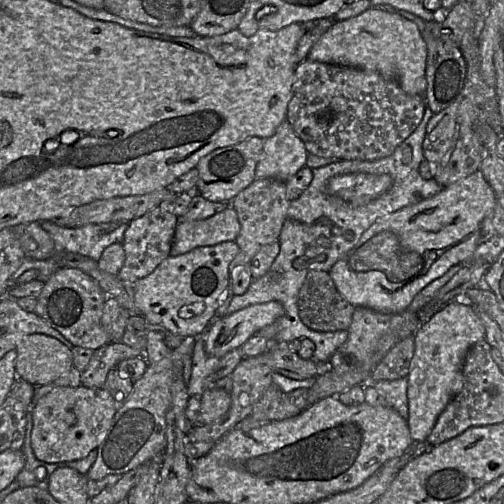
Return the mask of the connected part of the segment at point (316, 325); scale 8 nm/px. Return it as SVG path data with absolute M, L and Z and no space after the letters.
M309 271L298 293L300 320L311 330L348 330L355 306L338 292L327 271Z

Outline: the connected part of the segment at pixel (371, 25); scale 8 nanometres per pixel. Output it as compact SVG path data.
M373 7L356 17L335 21L312 46L307 59L377 72L387 80L396 81L409 95L424 95L427 86L427 46L416 24Z

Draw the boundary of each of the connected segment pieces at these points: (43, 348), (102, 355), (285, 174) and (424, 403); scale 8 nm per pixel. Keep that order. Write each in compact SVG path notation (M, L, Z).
M45 334L24 336L16 350L16 375L33 386L50 384L73 367L71 349Z
M123 342L109 343L97 350L84 369L80 372L81 385L88 388L103 388L108 372L117 368L125 359L137 358L143 355L143 351L132 348Z
M285 120L275 133L264 139L262 155L256 164L256 178L274 178L284 182L306 166L308 151L293 127Z
M464 301L445 304L414 334L415 350L407 375L408 427L415 442L424 441L431 433L438 416L463 388L463 365L468 350L485 339L485 329L475 309Z

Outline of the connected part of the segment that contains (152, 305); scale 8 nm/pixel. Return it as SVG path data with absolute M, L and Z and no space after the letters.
M235 241L196 247L178 256L165 258L148 276L134 284L134 298L147 322L159 325L167 333L183 337L206 332L217 308L229 299L229 265L239 251Z

